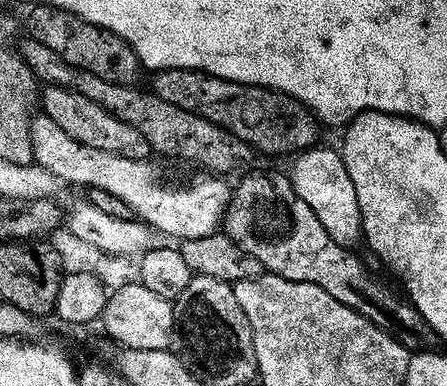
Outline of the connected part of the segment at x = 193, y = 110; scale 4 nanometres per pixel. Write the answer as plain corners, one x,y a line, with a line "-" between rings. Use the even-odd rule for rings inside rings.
160,69
150,77
149,87
156,97
190,114
209,119
246,146
251,145
271,155
283,155
302,152
318,142
316,139
321,130
318,118
306,105
287,93
259,85
239,84
196,69

